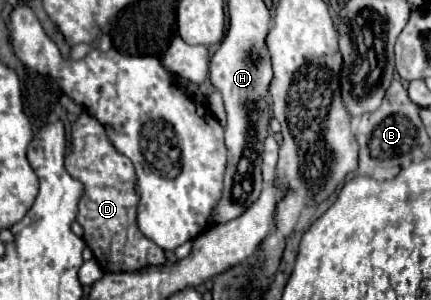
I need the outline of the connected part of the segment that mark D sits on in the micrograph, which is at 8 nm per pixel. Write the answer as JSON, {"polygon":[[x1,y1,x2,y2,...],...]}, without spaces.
{"polygon":[[83,112,77,122,73,124,73,150,65,160,65,168,67,172,81,180,85,186,83,198,79,202,79,214,77,214,77,222,83,228,83,240,85,244,93,250,93,256,97,260,97,264,101,266,103,272,133,272,139,270,143,266,149,264,165,264,165,252,151,242,149,238,143,236,143,232,137,228,137,206,139,206,139,194,137,194,137,176,133,170,133,164,127,156,123,156,121,152,117,152,117,148,111,144,111,140,107,138,107,132,103,128,101,122,97,122,93,116,89,116,87,112]]}

